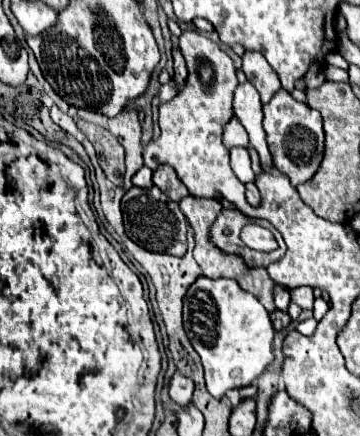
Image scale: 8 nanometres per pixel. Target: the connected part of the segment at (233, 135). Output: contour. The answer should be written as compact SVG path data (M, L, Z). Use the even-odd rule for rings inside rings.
M233 117L233 119L229 121L229 125L225 127L223 143L225 143L225 147L247 147L247 145L249 145L247 131L239 131L239 121L237 121L237 117Z

